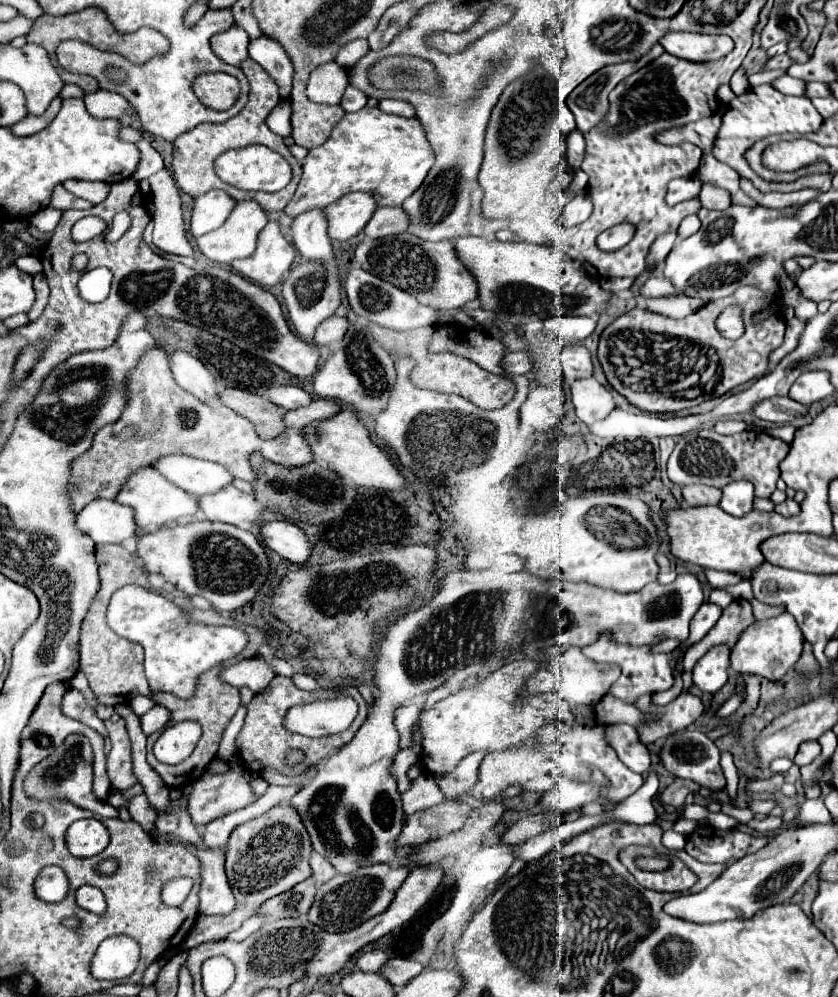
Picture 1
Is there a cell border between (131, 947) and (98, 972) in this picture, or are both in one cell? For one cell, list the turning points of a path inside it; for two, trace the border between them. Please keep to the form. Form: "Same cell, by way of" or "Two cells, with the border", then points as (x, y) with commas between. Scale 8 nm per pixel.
Same cell, by way of (114, 955)

